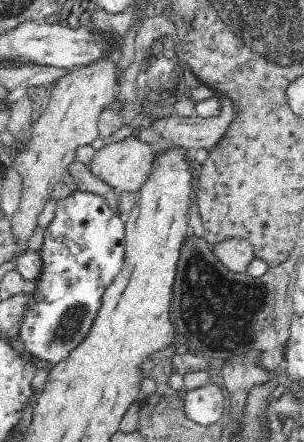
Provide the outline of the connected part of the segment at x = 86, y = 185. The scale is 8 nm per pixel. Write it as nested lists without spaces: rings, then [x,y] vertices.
[[[73,161],[68,166],[68,175],[73,179],[73,182],[77,184],[78,189],[82,192],[97,193],[103,197],[109,207],[115,212],[117,209],[118,192],[107,184],[107,181],[103,180],[99,175],[95,176],[88,164]]]

